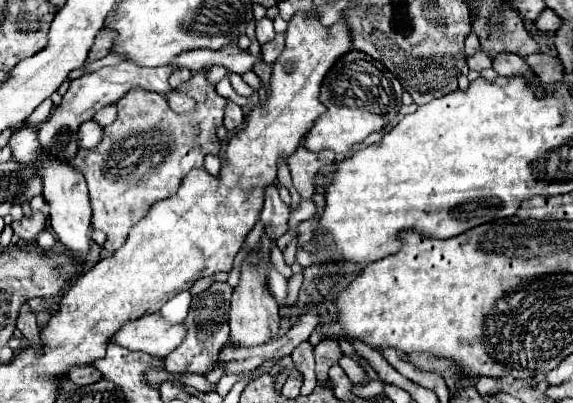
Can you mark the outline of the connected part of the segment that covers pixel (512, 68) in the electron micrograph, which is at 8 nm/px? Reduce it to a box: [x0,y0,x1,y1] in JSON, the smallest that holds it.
[493,53,535,81]

